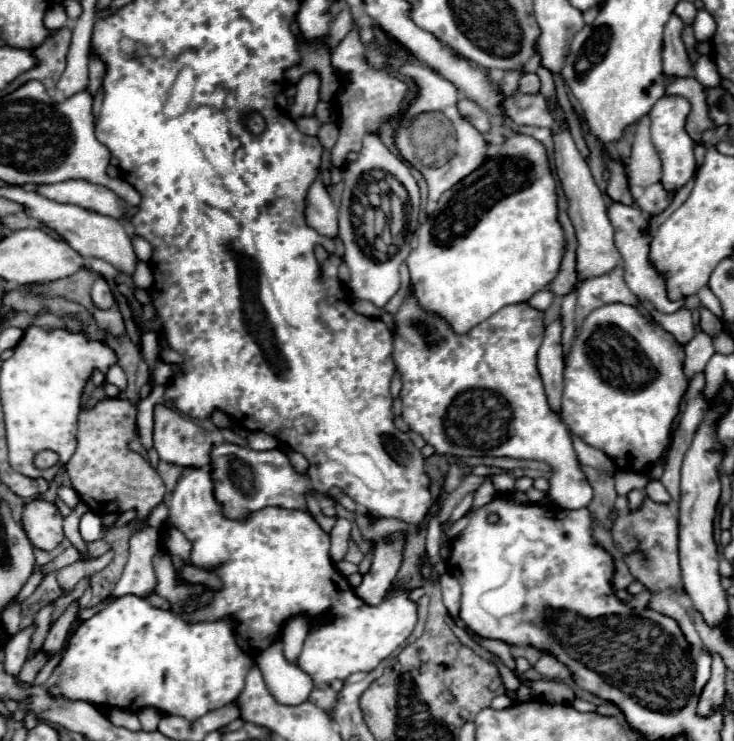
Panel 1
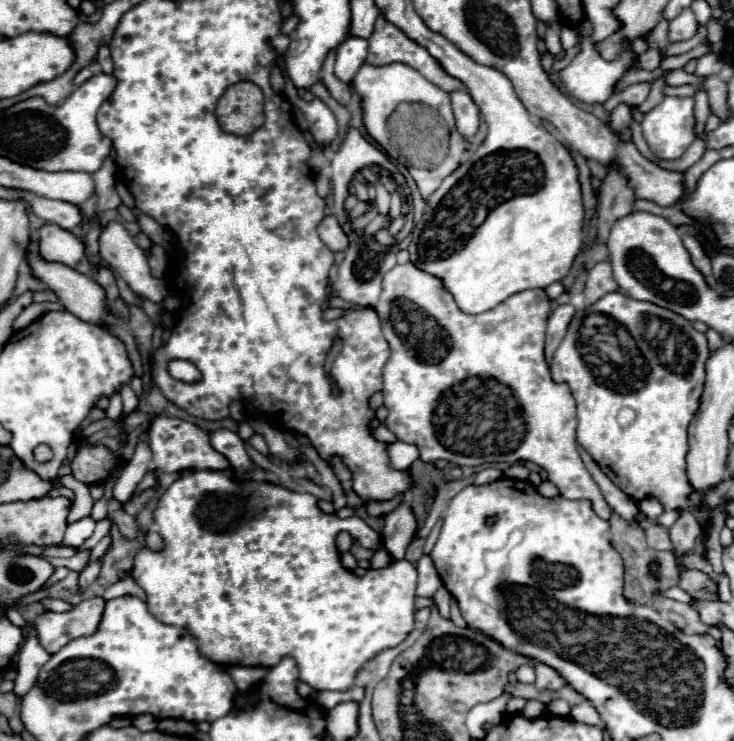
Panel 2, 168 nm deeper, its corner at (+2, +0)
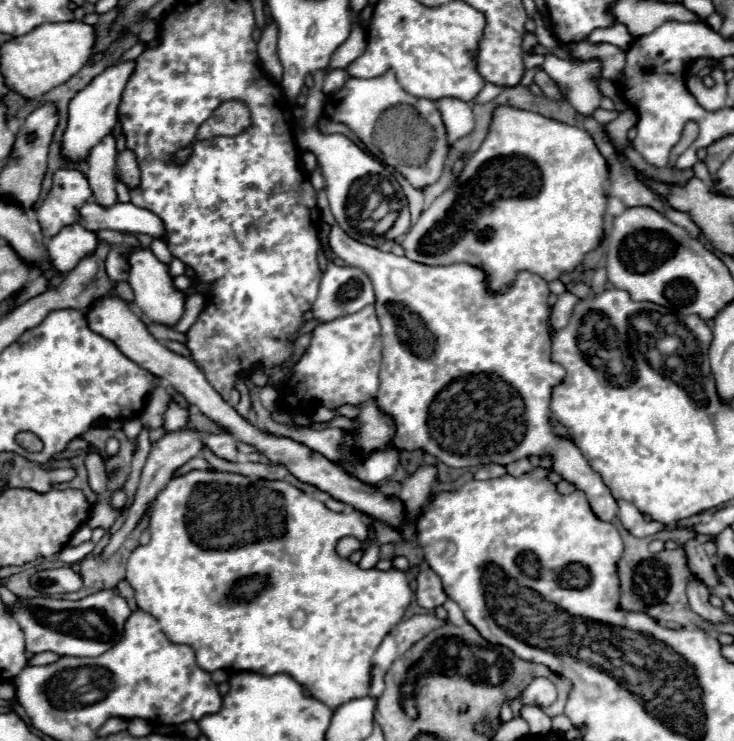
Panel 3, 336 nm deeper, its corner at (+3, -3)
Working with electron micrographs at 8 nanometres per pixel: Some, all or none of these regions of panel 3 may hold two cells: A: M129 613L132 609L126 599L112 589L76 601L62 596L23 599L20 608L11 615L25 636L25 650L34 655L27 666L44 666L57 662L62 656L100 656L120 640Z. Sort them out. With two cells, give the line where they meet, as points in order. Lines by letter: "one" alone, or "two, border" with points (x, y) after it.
A: two, border (34, 655), (41, 651), (53, 651), (60, 657)

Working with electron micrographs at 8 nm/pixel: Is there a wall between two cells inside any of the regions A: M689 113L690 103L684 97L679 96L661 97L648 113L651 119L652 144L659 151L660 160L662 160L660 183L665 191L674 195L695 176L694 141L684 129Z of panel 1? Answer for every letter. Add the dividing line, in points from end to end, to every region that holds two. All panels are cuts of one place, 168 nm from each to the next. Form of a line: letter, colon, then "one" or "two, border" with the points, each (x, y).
A: one

